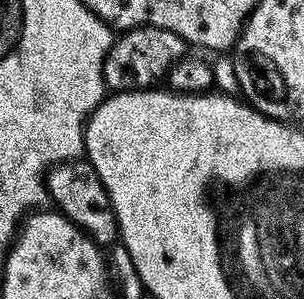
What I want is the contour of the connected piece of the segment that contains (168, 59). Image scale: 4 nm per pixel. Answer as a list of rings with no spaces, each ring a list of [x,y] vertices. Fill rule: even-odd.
[[[137,26],[134,30],[119,33],[110,45],[104,60],[102,75],[107,91],[125,92],[128,90],[148,90],[159,85],[167,77],[170,69],[181,58],[187,57],[188,44],[176,32],[168,32],[155,26]]]

